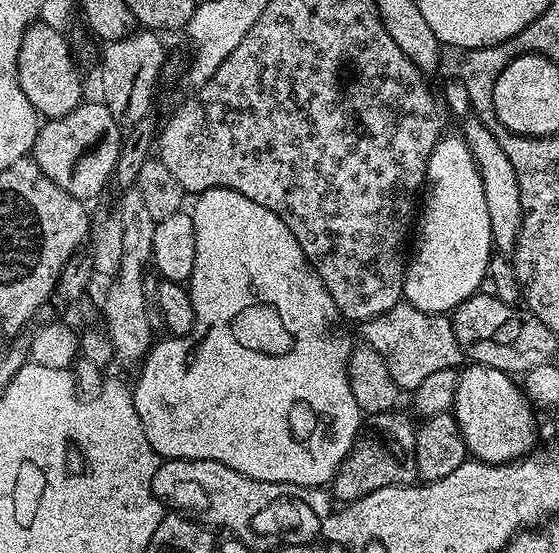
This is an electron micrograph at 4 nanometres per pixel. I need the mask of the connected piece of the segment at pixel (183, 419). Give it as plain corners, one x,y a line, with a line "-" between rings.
224,187
200,191
196,199
199,200
196,201
195,208
190,208
189,211
197,241
197,257
193,257
193,273
189,280
195,320
193,329
187,335
166,337
167,339
161,340
160,343
158,340
138,368
139,376
136,377
135,383
133,382
131,396
137,409
137,417
141,417
145,437
149,437
149,445
153,445
160,460
217,461
257,481
273,481
302,487
322,487
330,484
361,435
361,412
353,397
353,389
349,389
347,376
347,362
353,346
351,335
347,332
348,324
337,309
333,297
329,297
329,289
325,289
322,277
312,269
297,237
289,233
289,225
285,225
285,221
281,221
277,213
265,209
265,205
257,205
257,201
249,201
249,197
241,197
241,193
233,189

